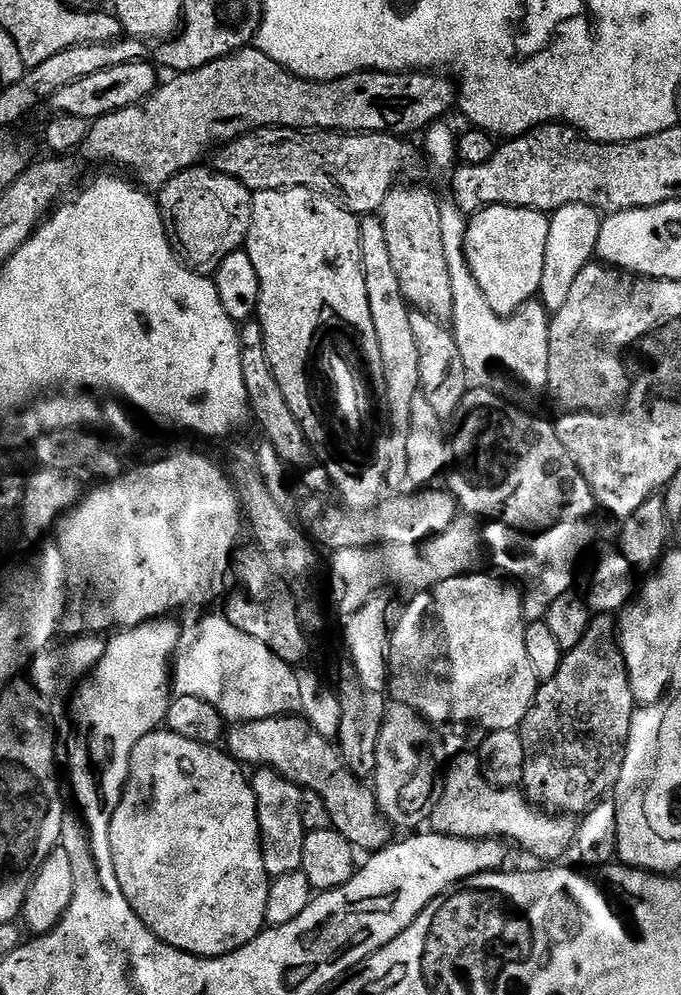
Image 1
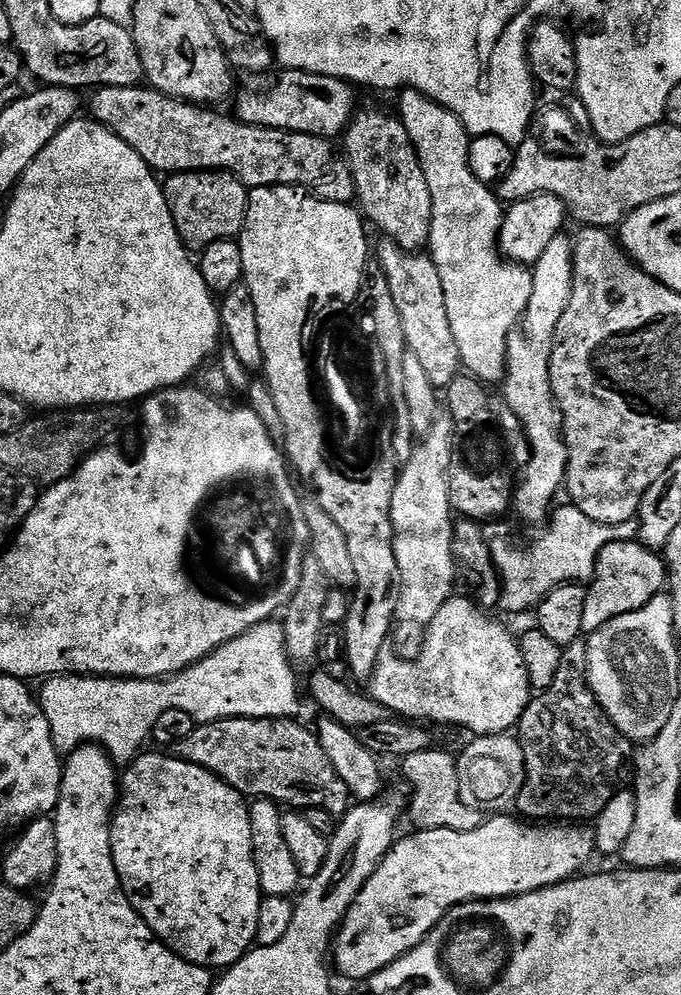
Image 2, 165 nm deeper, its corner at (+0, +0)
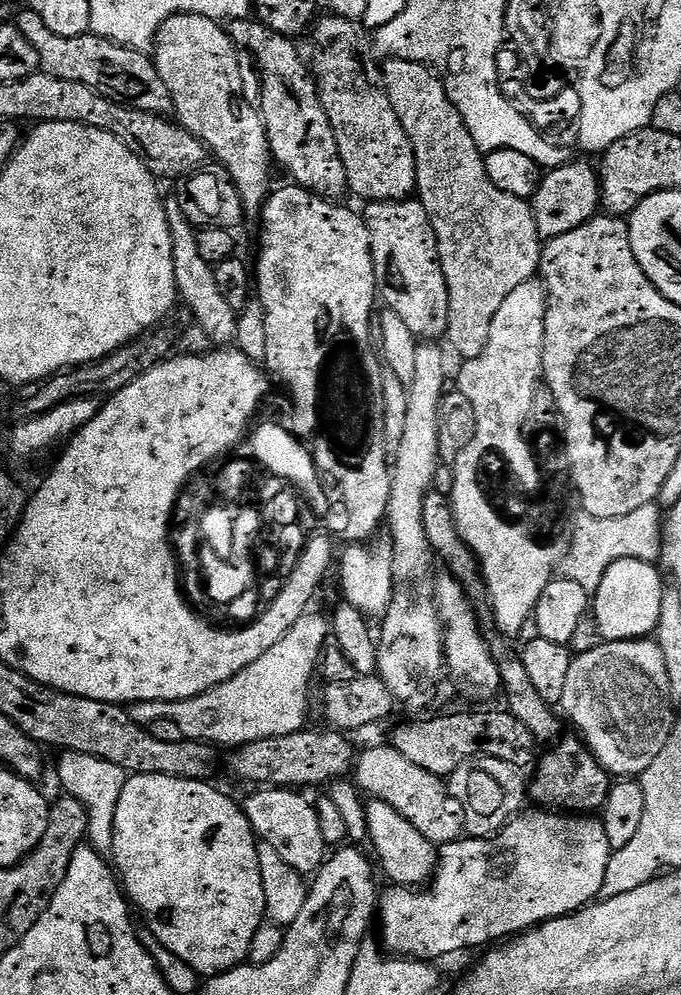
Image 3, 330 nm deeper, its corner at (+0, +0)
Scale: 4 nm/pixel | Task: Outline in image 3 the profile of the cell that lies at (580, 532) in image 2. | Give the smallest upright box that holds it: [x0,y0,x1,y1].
[562,503,664,594]

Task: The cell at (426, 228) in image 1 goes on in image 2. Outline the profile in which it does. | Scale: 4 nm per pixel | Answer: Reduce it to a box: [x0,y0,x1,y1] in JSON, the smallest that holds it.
[343,111,432,253]

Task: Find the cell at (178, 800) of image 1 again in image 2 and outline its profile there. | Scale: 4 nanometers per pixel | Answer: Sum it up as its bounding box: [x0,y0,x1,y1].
[112,752,262,970]

